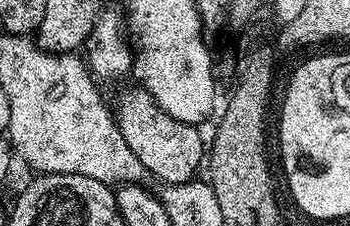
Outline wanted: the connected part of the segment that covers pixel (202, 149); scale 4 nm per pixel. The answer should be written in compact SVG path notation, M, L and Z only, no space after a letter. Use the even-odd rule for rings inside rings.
M137 87L127 90L118 99L115 116L123 139L127 139L127 147L135 151L135 159L143 163L150 178L158 177L161 185L178 185L198 176L197 168L200 165L202 168L207 157L207 141L201 138L202 130L198 126L171 119L148 91Z

